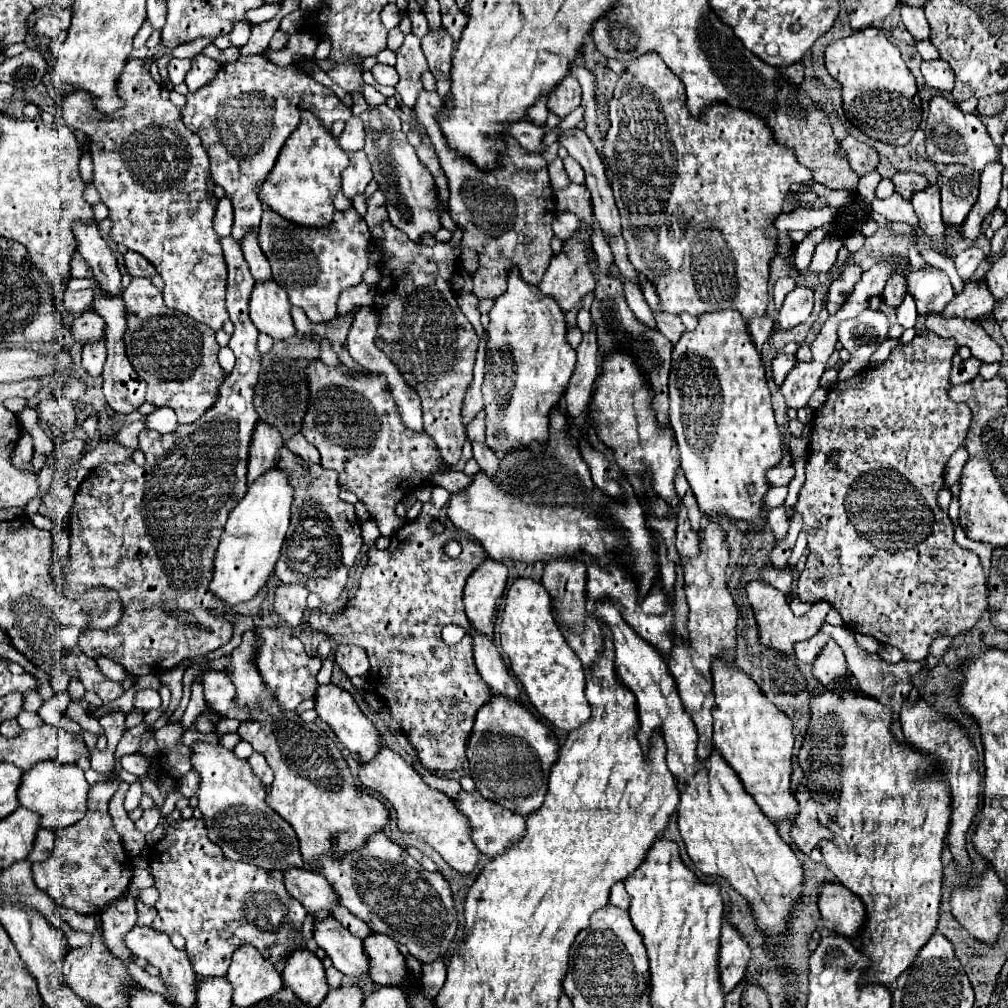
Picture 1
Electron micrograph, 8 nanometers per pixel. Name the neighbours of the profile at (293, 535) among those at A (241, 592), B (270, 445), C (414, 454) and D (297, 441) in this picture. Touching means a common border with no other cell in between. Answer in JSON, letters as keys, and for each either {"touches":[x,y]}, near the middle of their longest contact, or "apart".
{"A":{"touches":[290,514]},"B":{"touches":[278,453]},"C":{"touches":[335,472]},"D":{"touches":[300,456]}}

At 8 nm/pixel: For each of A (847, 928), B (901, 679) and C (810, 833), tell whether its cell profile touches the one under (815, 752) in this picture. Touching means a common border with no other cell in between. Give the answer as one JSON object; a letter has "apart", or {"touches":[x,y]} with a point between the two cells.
{"A":{"touches":[861,902]},"B":{"touches":[880,700]},"C":{"touches":[822,823]}}

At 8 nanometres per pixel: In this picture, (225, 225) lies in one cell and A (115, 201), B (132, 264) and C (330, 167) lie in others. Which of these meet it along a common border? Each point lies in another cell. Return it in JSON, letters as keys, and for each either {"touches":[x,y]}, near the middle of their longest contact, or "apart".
{"A":{"touches":[213,219]},"B":"apart","C":"apart"}

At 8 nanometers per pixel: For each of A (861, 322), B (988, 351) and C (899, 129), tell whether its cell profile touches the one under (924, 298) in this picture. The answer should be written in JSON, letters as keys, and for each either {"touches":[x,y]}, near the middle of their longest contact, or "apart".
{"A":"apart","B":{"touches":[930,313]},"C":"apart"}

